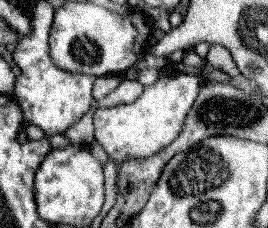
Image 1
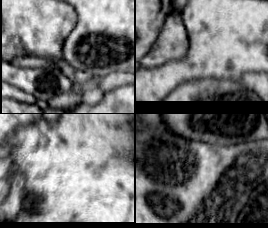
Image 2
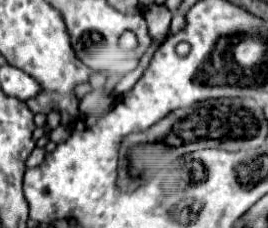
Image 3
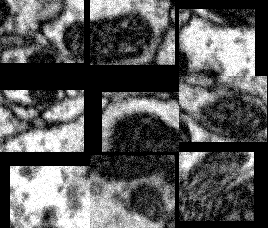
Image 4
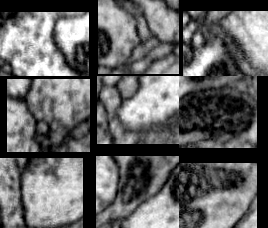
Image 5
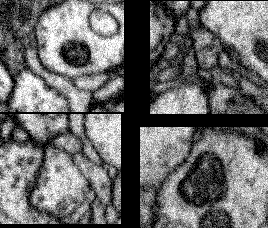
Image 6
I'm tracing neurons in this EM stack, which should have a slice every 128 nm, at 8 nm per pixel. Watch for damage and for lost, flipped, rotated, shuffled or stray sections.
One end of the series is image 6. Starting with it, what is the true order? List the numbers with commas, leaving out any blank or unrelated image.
6, 1, 5, 3, 2, 4

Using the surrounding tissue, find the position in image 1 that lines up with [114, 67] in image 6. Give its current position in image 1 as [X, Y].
[125, 69]

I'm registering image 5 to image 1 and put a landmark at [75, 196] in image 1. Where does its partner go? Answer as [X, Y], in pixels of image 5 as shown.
[68, 202]

